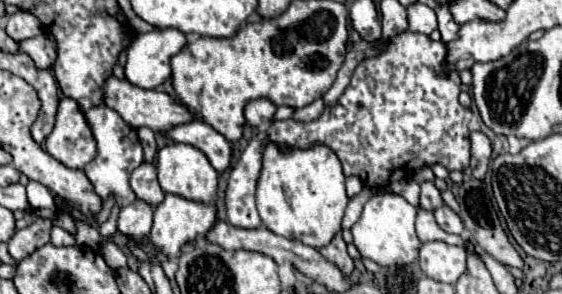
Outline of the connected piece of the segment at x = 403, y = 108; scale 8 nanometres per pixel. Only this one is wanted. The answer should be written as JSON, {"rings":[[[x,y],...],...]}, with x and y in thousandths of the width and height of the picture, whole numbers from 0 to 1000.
{"rings":[[[712,112],[694,133],[690,160],[658,201],[648,201],[609,330],[594,364],[580,364],[573,398],[552,418],[534,418],[523,405],[491,412],[477,432],[477,473],[495,493],[516,500],[552,500],[555,486],[584,493],[609,548],[612,595],[633,595],[651,636],[687,636],[698,616],[712,616],[733,595],[751,561],[783,554],[797,582],[822,582],[836,548],[836,446],[833,412],[840,398],[836,371],[826,371],[815,344],[819,262],[815,248],[786,255],[786,207],[794,201],[794,146],[769,139],[762,119],[747,112]]]}

